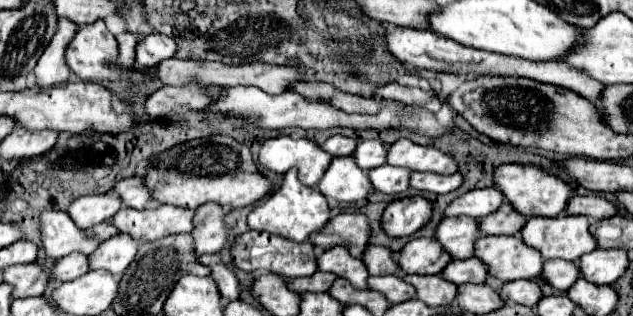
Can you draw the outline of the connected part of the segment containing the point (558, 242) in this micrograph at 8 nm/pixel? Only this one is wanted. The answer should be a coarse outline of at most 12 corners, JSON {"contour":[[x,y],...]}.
{"contour":[[582,215],[530,217],[522,241],[544,259],[596,249]]}

